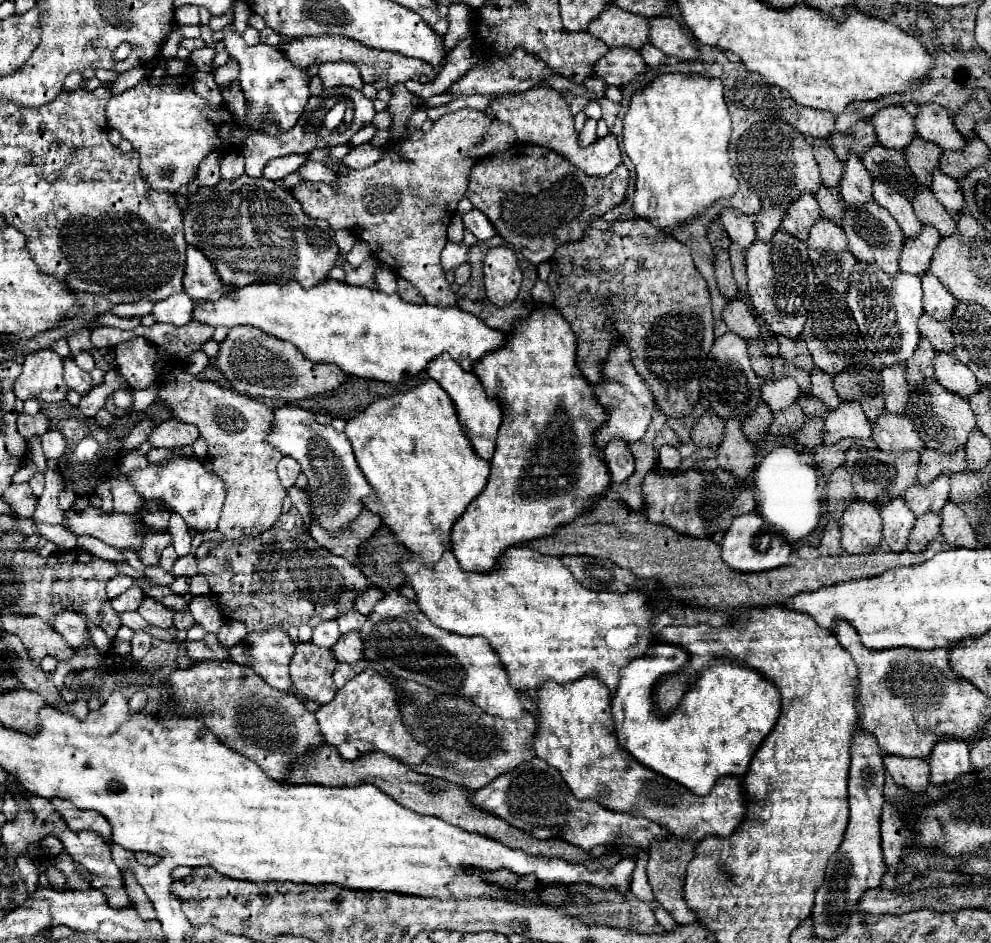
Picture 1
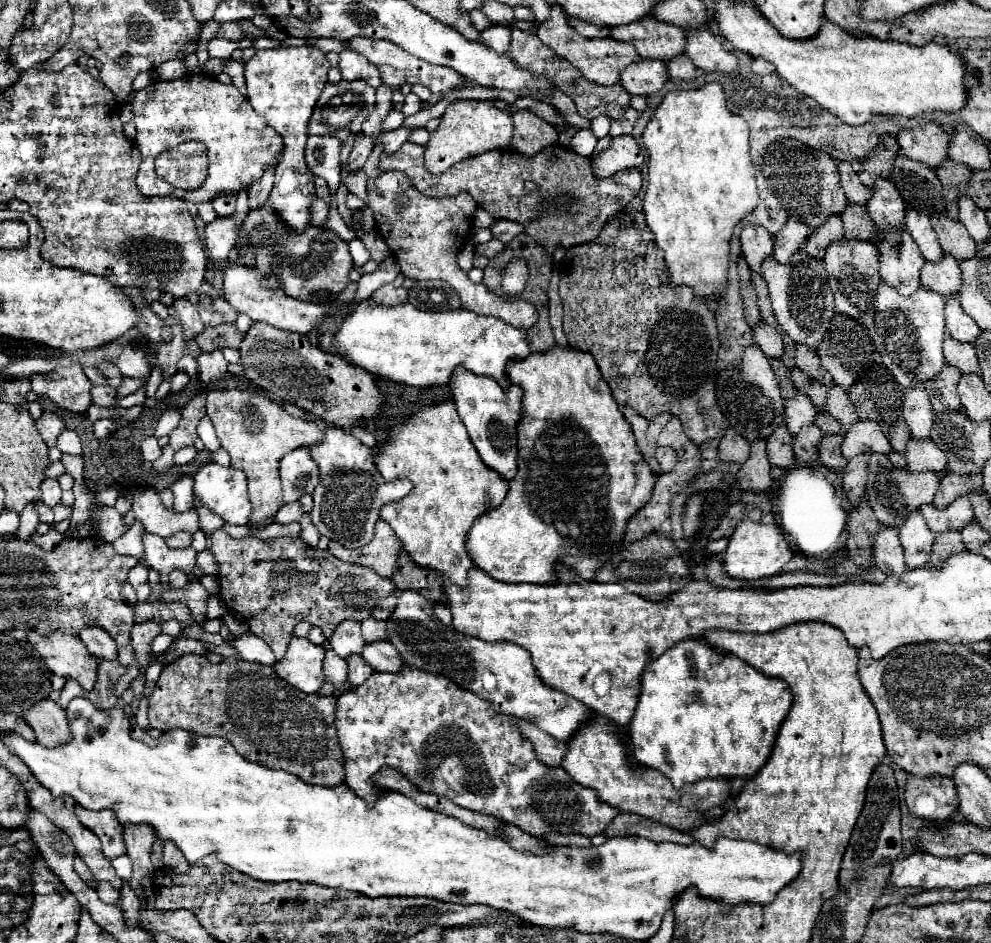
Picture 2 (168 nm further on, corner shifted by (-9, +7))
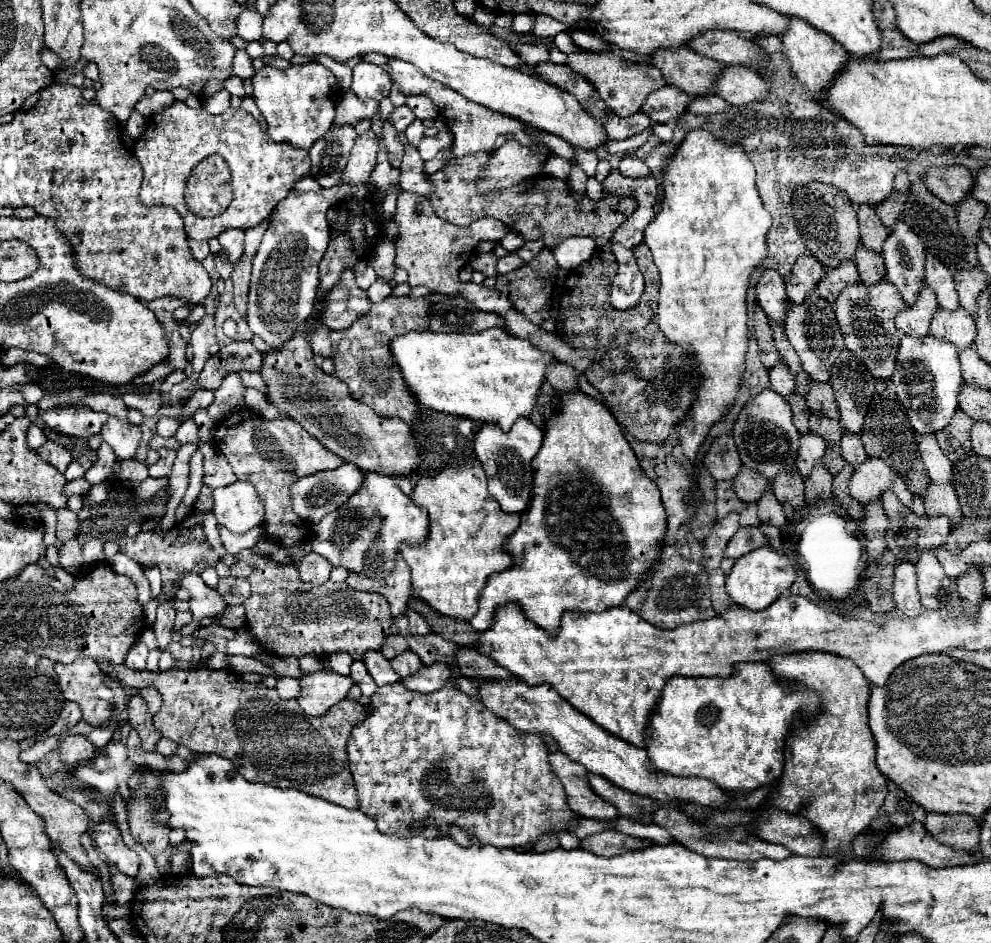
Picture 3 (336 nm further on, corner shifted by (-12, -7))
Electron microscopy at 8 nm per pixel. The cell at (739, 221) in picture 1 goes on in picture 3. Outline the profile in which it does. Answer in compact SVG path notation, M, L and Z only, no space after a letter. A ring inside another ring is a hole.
M764 268L762 276L756 284L756 298L770 320L784 322L786 288L784 288L784 280L778 272L772 272L772 268Z

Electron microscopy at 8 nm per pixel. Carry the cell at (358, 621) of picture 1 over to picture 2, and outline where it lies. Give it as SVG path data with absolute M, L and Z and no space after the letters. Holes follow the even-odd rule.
M373 618L365 620L361 624L363 628L363 638L367 642L377 642L377 640L387 640L387 624L385 622L377 622Z

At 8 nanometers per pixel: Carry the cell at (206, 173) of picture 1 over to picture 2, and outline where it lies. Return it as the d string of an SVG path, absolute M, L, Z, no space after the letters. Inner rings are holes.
M225 196L215 198L215 200L213 200L213 210L217 212L219 218L231 216L233 210L235 210L235 196L233 196L233 198L225 198Z

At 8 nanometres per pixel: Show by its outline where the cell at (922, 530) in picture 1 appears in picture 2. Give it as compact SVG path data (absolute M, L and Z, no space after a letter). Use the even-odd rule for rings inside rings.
M951 530L949 534L935 536L935 546L933 546L931 562L933 562L933 566L941 566L951 554L957 554L957 552L965 552L965 544L963 544L959 532Z

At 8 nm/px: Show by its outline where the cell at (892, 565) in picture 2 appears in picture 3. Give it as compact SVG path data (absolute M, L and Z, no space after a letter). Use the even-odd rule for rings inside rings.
M898 562L894 568L894 602L910 618L922 612L922 602L916 590L916 572L912 562Z

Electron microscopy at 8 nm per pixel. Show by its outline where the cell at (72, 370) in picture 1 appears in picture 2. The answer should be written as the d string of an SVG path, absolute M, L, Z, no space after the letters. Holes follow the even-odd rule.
M93 386L93 402L101 408L119 408L117 390L111 386Z

